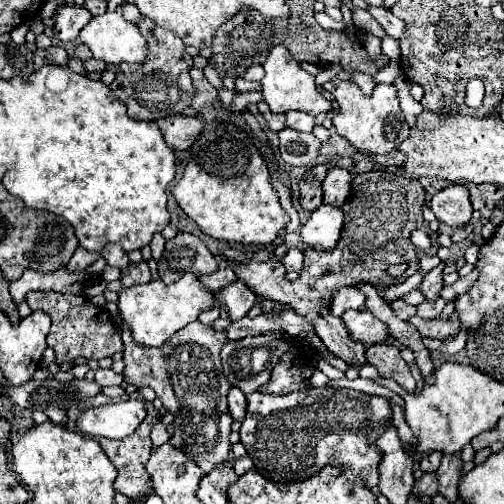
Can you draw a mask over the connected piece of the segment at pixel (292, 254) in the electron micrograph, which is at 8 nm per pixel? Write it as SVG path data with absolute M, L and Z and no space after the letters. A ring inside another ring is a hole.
M288 249L288 253L282 257L282 265L286 265L286 271L300 271L302 269L302 251L298 249Z

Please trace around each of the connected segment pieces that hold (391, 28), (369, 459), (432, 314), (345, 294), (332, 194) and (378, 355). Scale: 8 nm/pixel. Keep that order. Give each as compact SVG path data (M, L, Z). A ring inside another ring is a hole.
M368 7L368 13L382 25L382 29L390 35L390 37L394 37L394 39L400 39L402 35L404 35L404 23L398 19L398 17L394 17L388 9L384 9L384 7Z
M334 387L302 389L288 395L268 395L254 391L246 395L246 399L248 399L248 413L246 419L242 421L240 437L242 445L246 447L248 455L254 461L256 471L266 479L274 483L304 481L316 475L326 465L334 465L346 469L352 481L358 481L368 489L374 489L378 485L378 465L382 453L376 447L376 439L380 437L380 433L384 433L384 425L392 419L392 407L388 399L360 393L354 389L334 389Z
M440 297L436 301L424 301L418 305L418 317L424 317L424 319L438 319L442 309L446 307L446 301Z
M344 287L334 293L330 313L334 317L340 317L346 309L362 309L362 307L364 307L364 295L358 293L354 287Z
M332 167L328 177L324 179L324 203L332 203L336 207L342 207L344 201L348 199L350 195L350 189L352 189L352 173L346 171L346 169L340 169L340 167Z
M388 343L370 345L366 349L366 361L372 363L382 377L390 377L400 387L404 387L406 391L414 391L416 381L414 381L414 377L410 373L410 367L400 357L400 349L398 347L388 345Z

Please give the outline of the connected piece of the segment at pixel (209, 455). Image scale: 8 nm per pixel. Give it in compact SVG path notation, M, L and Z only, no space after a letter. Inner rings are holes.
M194 321L194 323L186 325L176 337L172 337L172 341L168 341L168 345L156 349L156 347L136 345L136 341L132 339L130 327L124 325L122 341L124 341L124 363L126 363L126 369L122 373L124 381L134 387L142 387L142 385L152 387L156 391L156 397L162 401L164 409L174 415L174 435L172 435L170 443L176 449L180 449L182 453L186 453L204 471L204 475L210 473L212 469L216 469L218 465L224 465L230 455L230 439L228 437L232 433L232 429L230 429L232 415L226 405L226 395L232 385L224 377L224 369L222 369L222 361L220 361L220 351L228 343L226 333L218 333L212 327L202 325L200 321Z

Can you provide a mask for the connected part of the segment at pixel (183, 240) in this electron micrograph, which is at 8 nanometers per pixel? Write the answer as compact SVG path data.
M178 233L174 239L166 241L166 251L158 261L158 273L164 283L174 283L184 273L208 275L216 269L216 259L204 241L192 233Z

